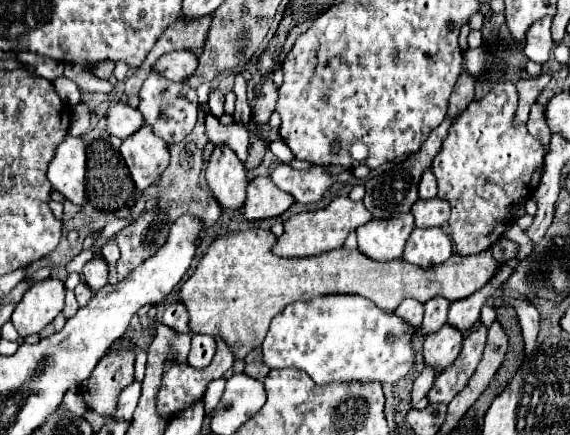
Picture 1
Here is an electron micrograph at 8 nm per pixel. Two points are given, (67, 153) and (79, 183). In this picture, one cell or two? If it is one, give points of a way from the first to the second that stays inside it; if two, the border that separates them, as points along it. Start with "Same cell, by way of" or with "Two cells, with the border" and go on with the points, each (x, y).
Same cell, by way of (72, 179)

